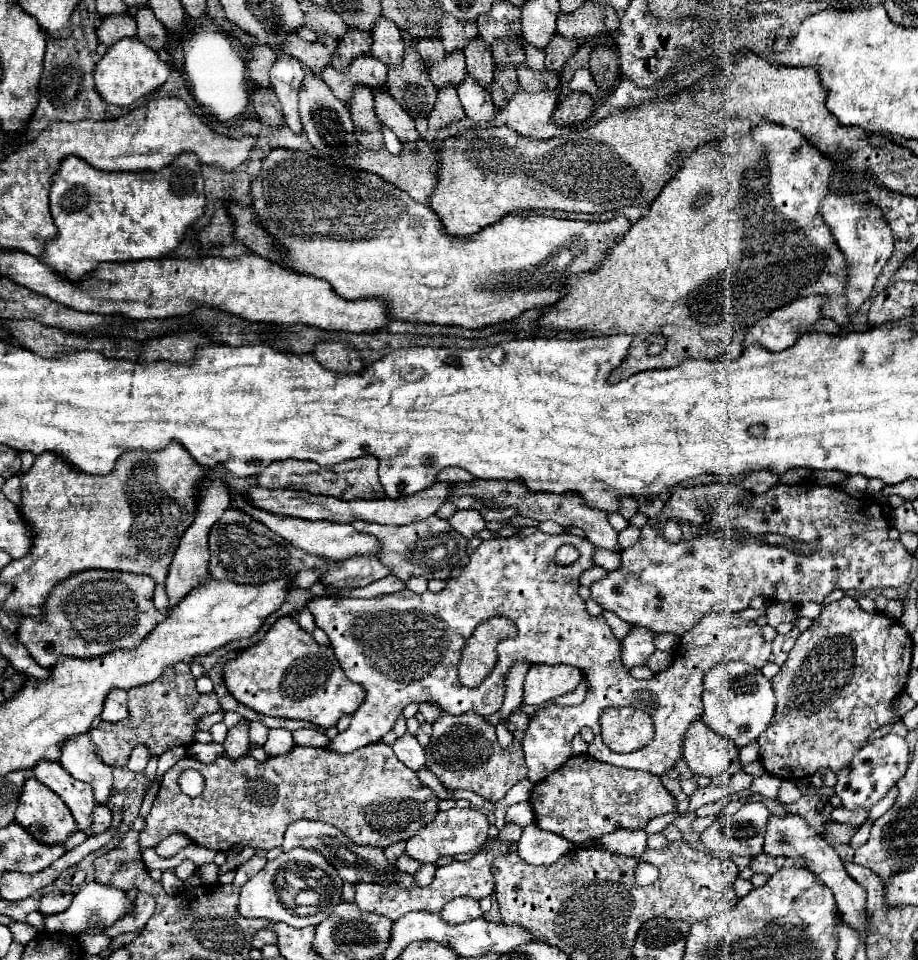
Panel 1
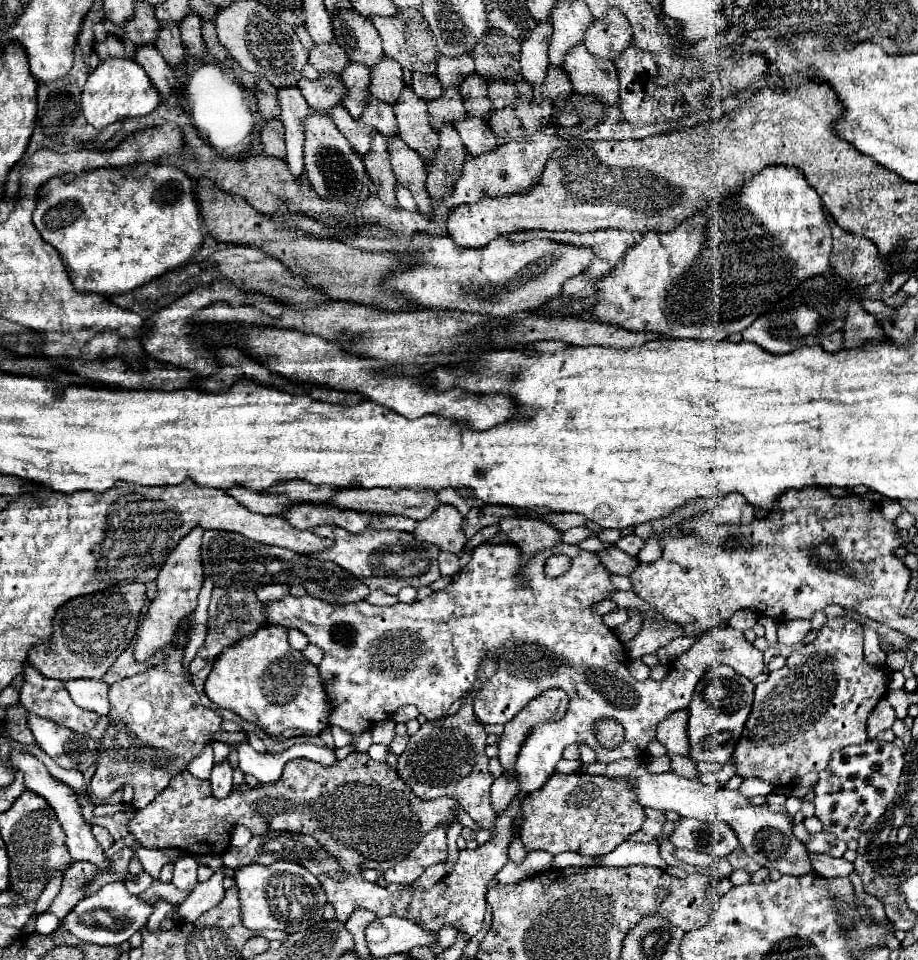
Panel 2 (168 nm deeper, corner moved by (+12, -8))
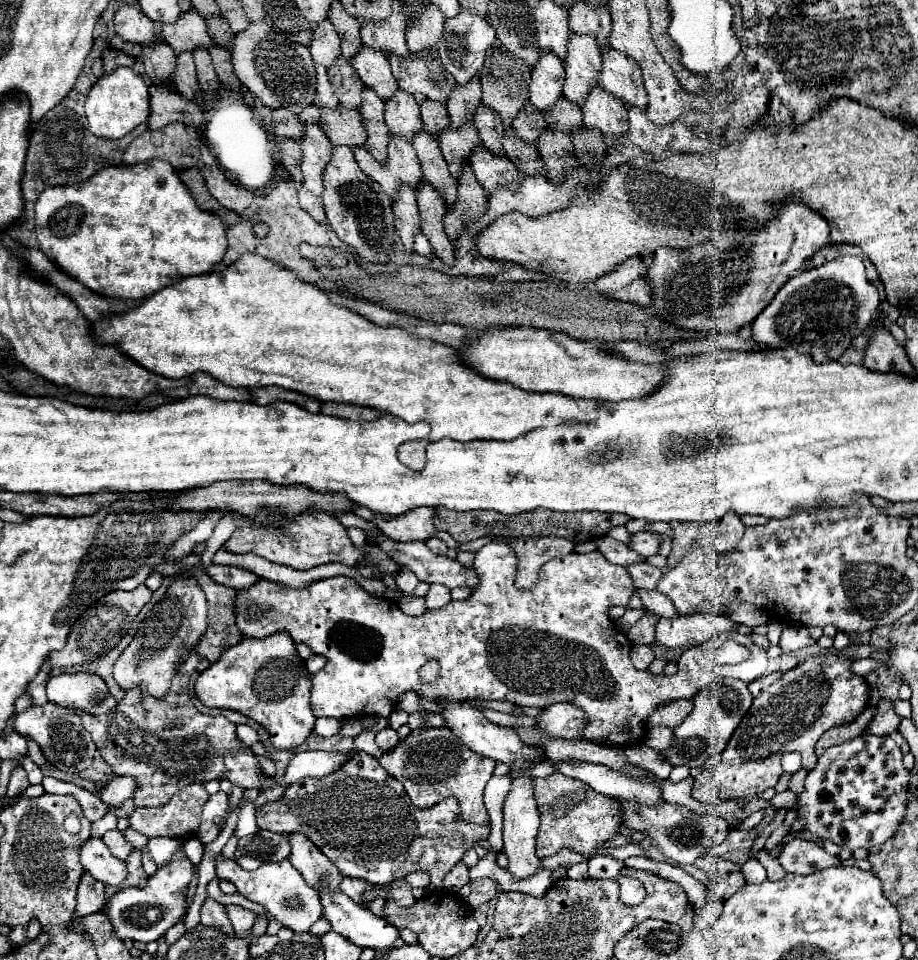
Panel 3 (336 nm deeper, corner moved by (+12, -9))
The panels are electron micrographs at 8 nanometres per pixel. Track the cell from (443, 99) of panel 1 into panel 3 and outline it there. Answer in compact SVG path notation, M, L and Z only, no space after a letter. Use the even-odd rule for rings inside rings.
M462 162L460 178L458 178L458 198L452 206L446 206L444 214L444 230L450 240L454 240L460 232L460 228L480 216L486 208L486 190L478 184L474 170L470 168L470 162Z

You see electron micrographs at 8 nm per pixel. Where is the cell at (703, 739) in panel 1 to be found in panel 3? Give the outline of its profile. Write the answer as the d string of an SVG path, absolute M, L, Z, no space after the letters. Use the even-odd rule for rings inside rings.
M674 700L674 704L666 704L664 708L658 708L650 714L648 726L656 728L656 726L668 726L668 728L676 728L680 726L686 716L692 712L692 700Z

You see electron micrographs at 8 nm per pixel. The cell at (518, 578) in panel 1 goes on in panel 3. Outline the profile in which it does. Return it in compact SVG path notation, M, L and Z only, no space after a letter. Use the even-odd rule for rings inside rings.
M490 542L486 546L482 546L478 552L476 552L476 560L474 560L474 570L476 570L476 576L478 576L478 584L472 588L470 596L466 600L450 600L444 608L438 608L438 610L426 610L422 616L408 616L404 614L396 602L392 600L386 600L386 598L376 598L376 596L370 596L368 592L364 592L362 588L358 588L350 578L344 578L344 576L334 576L334 578L326 578L326 580L320 580L304 590L292 590L292 588L284 588L280 584L272 584L268 580L260 580L254 588L250 590L238 590L238 600L236 600L236 624L238 628L242 630L244 636L254 636L254 638L264 638L268 634L274 634L274 632L280 632L280 630L286 630L294 642L298 640L304 640L316 654L322 654L328 658L326 666L312 676L312 710L314 710L314 716L324 716L324 718L338 718L338 720L346 720L346 718L362 718L364 716L378 716L378 718L388 718L392 714L392 710L396 708L398 704L398 698L400 694L408 692L408 690L418 690L422 694L422 698L430 700L430 702L438 702L438 700L472 700L472 698L484 698L484 700L504 700L504 702L512 702L516 706L532 706L532 708L546 708L554 702L570 702L570 704L576 704L578 708L584 710L586 714L586 724L578 736L578 740L588 740L588 742L594 742L594 744L600 744L600 746L638 746L644 742L646 738L646 722L648 722L648 716L668 704L668 702L674 702L674 700L682 700L682 698L694 698L694 694L708 686L710 682L716 682L716 680L722 680L722 678L740 678L744 682L752 682L760 676L766 674L766 652L762 648L758 648L748 636L742 636L738 632L726 632L714 640L708 640L706 644L698 644L698 646L692 646L688 648L682 656L680 656L676 662L677 672L671 676L656 676L652 672L646 672L646 670L636 670L630 662L630 640L626 638L626 634L610 620L608 616L608 608L610 606L628 606L630 602L630 596L634 594L634 584L630 580L630 576L626 576L626 570L622 566L616 566L616 564L610 564L598 550L596 552L590 552L590 554L578 554L578 552L570 552L570 554L564 554L560 558L554 558L550 562L546 562L540 570L540 580L538 584L532 588L532 590L518 590L514 586L514 572L516 572L516 556L514 552L510 552L510 546L508 544L500 544L500 542ZM724 640L736 640L738 644L744 644L748 650L750 650L750 658L736 664L736 666L720 666L720 664L714 664L706 650L712 650L716 646L720 646L720 642ZM436 658L440 662L440 678L434 682L434 684L428 684L428 686L420 686L420 680L418 680L418 670L420 666L426 662L426 660L432 660Z

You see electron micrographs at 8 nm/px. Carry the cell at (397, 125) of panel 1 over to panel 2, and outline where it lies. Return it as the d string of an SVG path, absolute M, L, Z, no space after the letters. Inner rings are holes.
M392 137L388 141L388 153L390 153L390 161L392 161L394 173L398 177L398 183L414 195L414 199L418 203L418 211L422 215L426 215L428 219L432 219L434 217L432 201L430 201L430 195L426 189L426 177L428 177L426 163L400 137Z

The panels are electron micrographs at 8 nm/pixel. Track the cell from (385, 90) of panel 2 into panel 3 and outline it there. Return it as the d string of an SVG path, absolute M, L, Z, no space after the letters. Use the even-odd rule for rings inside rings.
M398 88L392 98L384 102L384 120L390 132L402 136L404 140L412 140L414 132L422 130L420 106L406 90Z

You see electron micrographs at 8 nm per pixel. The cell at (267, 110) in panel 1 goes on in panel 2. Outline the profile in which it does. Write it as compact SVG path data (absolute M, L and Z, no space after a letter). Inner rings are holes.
M278 119L266 121L266 125L260 131L260 141L264 145L264 153L286 159L286 145L284 145L284 127Z

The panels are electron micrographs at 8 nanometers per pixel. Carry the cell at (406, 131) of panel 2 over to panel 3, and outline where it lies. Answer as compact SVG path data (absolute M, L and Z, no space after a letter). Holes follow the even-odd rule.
M420 130L412 138L412 146L418 154L420 168L424 172L424 180L428 180L440 192L440 196L446 200L446 204L454 204L456 180L448 172L448 164L438 148L436 138L428 130Z

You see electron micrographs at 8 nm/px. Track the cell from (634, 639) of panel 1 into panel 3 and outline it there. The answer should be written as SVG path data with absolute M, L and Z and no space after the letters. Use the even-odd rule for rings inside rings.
M698 614L698 616L676 616L676 618L660 618L656 626L656 644L674 648L674 646L696 646L702 644L722 632L730 632L736 628L726 616L720 614Z

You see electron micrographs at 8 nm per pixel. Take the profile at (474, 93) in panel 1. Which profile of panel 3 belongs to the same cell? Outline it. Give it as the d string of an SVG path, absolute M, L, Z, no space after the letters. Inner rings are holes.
M476 146L470 154L470 166L474 168L474 174L478 182L492 192L498 186L516 188L522 178L516 166L510 162L508 156L500 156L490 152L486 146Z

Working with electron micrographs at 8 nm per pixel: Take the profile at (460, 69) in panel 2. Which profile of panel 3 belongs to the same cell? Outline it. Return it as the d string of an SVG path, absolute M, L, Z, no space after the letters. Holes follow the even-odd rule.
M474 76L468 84L456 84L446 100L450 124L456 128L458 124L470 120L476 106L480 104L480 98L482 98L482 88L478 76Z

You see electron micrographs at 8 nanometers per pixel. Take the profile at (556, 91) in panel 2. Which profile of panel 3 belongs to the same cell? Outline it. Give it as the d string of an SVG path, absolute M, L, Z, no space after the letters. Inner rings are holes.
M560 96L556 100L554 108L548 108L544 114L546 114L548 126L552 126L554 130L572 132L574 128L582 126L582 112L580 112L578 104L570 102L566 96Z

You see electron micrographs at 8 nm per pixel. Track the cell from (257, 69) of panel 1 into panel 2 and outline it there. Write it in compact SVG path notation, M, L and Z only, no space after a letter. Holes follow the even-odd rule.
M258 79L258 109L264 115L264 119L278 119L278 95L276 87L270 85L266 79Z

